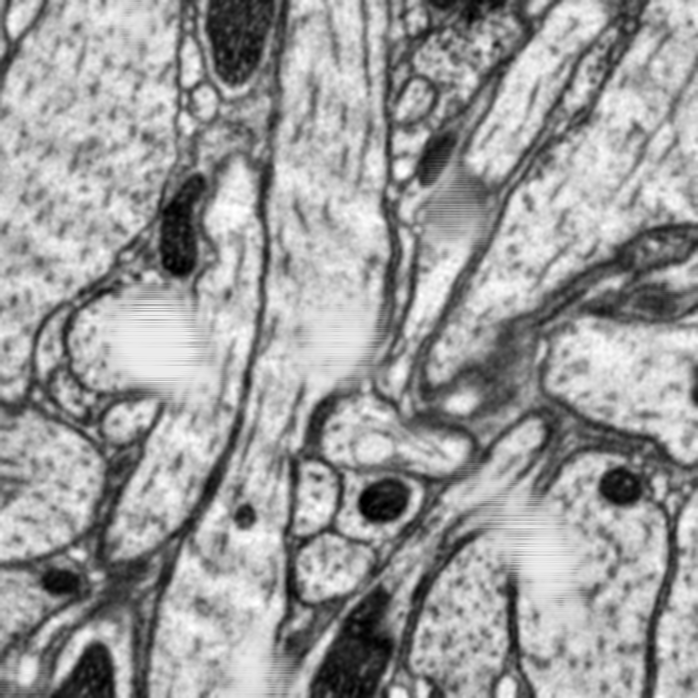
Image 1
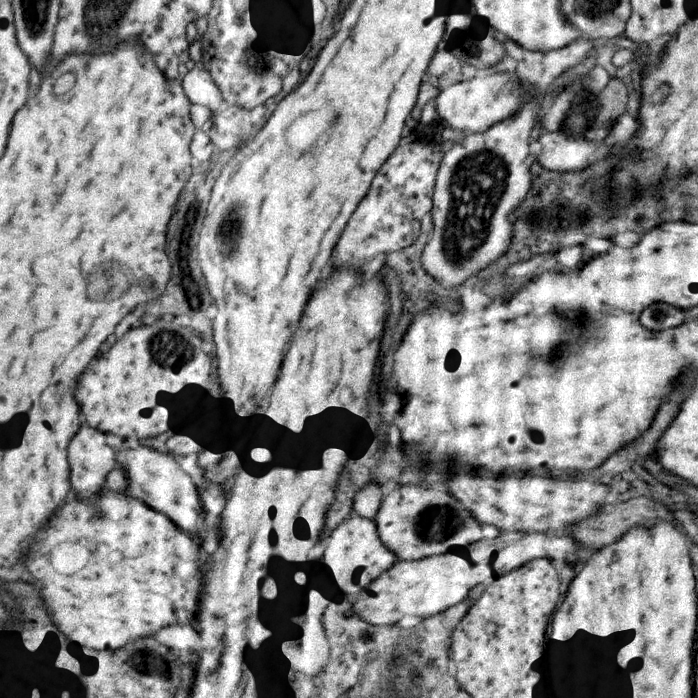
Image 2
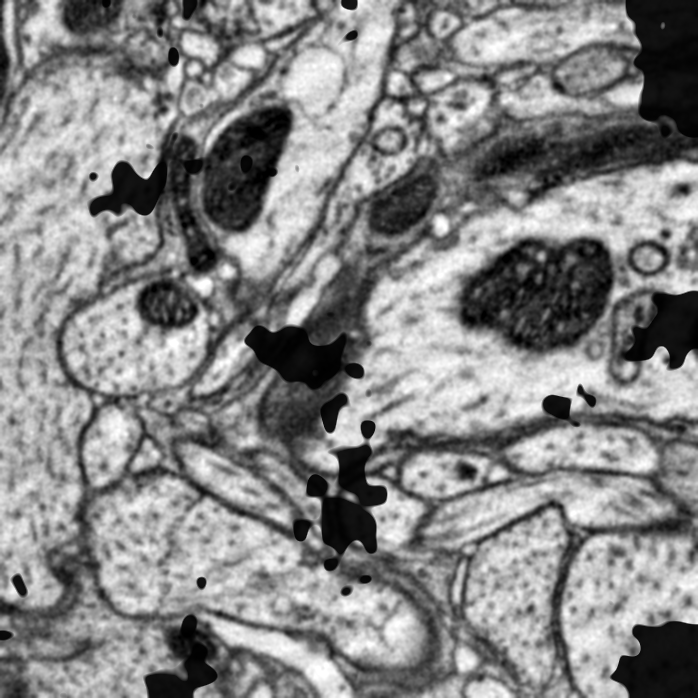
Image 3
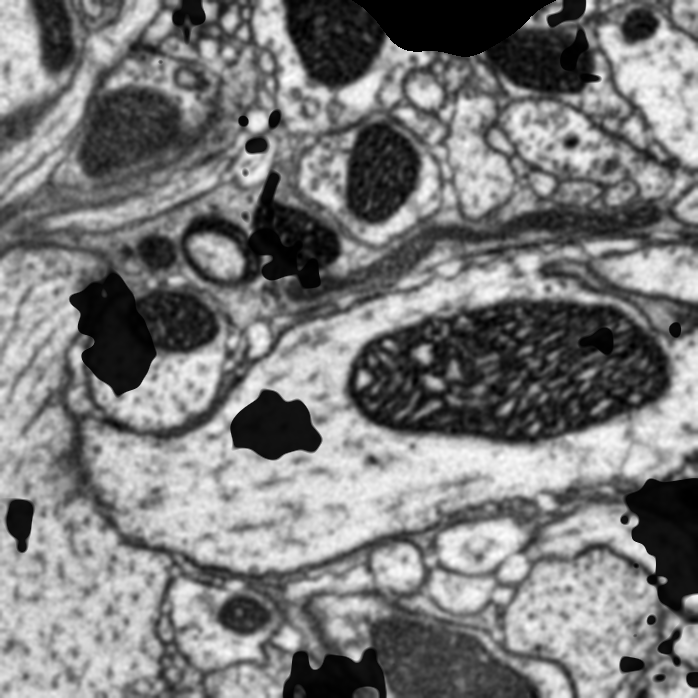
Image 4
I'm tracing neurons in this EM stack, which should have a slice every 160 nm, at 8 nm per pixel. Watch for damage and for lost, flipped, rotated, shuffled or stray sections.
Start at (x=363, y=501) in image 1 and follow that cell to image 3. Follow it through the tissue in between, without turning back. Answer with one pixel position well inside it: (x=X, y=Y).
(x=436, y=476)

